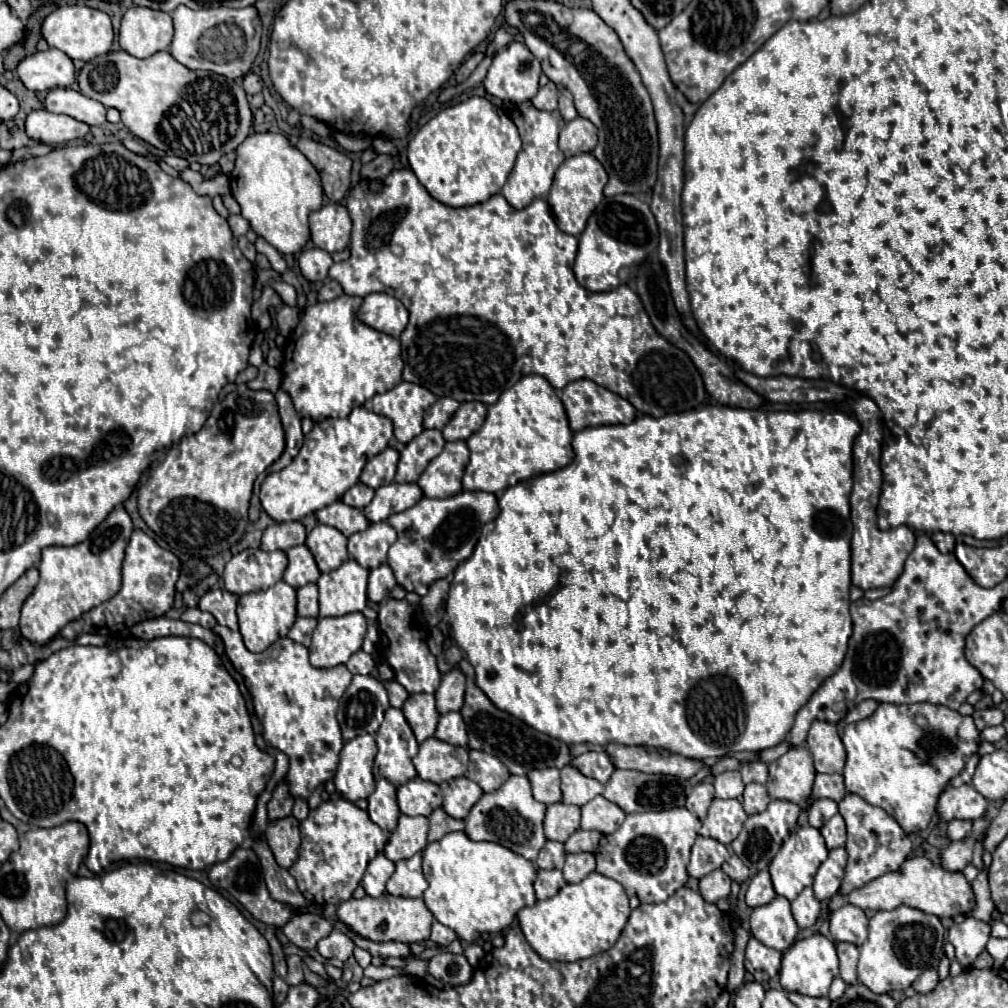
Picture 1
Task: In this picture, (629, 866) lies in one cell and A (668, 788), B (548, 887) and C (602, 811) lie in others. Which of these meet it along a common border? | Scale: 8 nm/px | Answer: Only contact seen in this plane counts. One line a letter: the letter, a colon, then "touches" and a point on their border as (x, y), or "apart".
A: touches (655, 810)
B: apart
C: touches (617, 828)

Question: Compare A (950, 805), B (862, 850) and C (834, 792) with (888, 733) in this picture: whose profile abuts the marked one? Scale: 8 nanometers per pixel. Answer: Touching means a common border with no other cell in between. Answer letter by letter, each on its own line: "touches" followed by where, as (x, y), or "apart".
A: touches (938, 800)
B: touches (883, 809)
C: touches (843, 782)

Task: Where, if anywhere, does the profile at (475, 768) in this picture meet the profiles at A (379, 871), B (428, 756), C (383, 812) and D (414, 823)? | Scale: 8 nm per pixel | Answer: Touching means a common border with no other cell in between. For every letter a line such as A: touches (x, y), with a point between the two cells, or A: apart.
A: apart
B: touches (468, 762)
C: apart
D: apart

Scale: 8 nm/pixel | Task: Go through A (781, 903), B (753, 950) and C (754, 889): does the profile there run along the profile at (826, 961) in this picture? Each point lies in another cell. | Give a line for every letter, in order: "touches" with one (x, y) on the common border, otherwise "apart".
A: touches (791, 944)
B: touches (780, 965)
C: apart

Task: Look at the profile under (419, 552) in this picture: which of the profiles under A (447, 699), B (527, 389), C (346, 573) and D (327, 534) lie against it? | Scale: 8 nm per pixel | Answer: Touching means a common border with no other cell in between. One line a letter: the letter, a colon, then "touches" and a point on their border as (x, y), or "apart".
A: apart
B: touches (481, 490)
C: apart
D: apart

